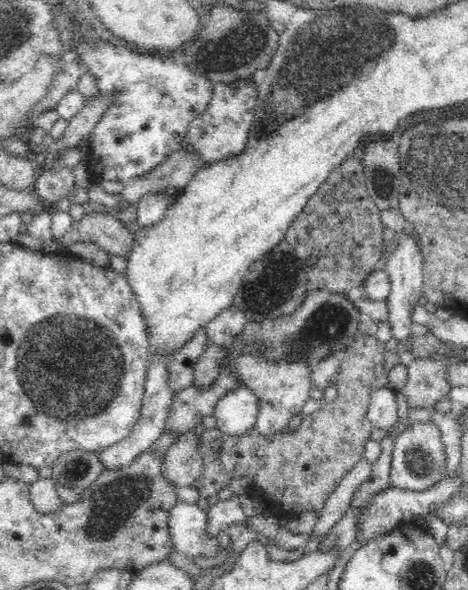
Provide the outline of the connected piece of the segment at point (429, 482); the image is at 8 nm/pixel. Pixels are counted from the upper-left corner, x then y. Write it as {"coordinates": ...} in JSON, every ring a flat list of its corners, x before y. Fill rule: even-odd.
{"coordinates":[[436,421,408,424,407,428,394,440,390,472,392,487,408,491,430,489,444,479,446,462,445,445]]}

